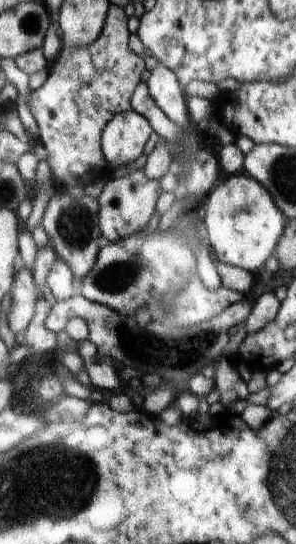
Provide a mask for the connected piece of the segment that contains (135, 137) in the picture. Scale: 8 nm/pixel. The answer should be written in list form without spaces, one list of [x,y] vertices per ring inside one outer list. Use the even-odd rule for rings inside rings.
[[[135,110],[116,113],[101,135],[101,151],[110,171],[127,166],[143,155],[151,133],[147,119]]]

